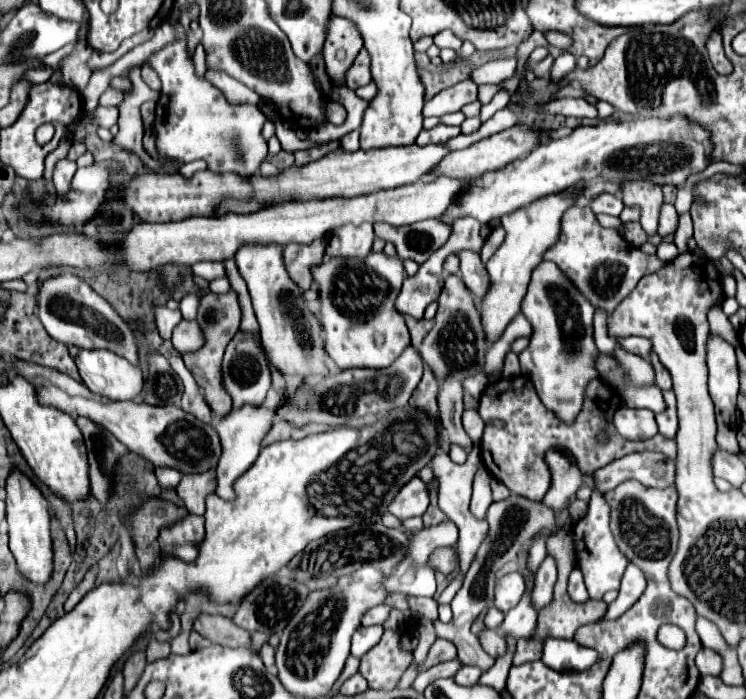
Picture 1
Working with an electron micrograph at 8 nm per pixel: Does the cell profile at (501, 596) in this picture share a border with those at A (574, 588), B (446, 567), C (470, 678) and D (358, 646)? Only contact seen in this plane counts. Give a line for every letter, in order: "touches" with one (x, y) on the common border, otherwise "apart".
A: apart
B: apart
C: apart
D: apart

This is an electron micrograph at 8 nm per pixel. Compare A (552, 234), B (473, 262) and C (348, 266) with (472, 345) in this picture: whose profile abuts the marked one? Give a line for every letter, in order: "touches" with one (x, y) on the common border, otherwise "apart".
A: touches (480, 322)
B: touches (467, 287)
C: touches (409, 335)

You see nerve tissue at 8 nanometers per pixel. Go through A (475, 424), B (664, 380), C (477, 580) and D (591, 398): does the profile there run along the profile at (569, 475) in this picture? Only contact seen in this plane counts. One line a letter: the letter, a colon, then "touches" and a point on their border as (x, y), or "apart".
A: apart
B: apart
C: touches (548, 507)
D: touches (549, 468)

